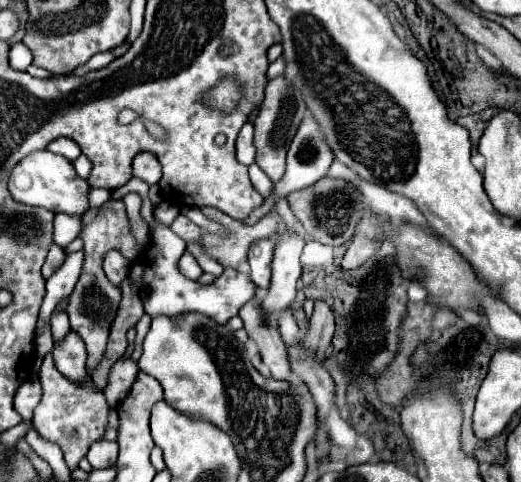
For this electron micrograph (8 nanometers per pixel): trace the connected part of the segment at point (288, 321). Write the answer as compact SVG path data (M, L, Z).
M285 309L279 315L279 333L281 333L287 347L291 347L291 345L295 345L299 341L299 327L297 327L297 323L295 323L289 309Z

